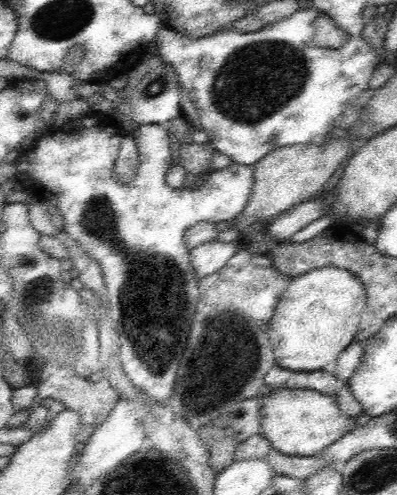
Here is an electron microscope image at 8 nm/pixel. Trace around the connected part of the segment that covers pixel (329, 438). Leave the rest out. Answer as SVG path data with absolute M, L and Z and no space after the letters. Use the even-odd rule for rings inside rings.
M264 384L261 398L260 430L259 432L270 441L272 451L277 451L288 456L314 456L321 454L322 450L348 434L356 428L355 417L343 415L340 412L334 395L322 394L312 389L286 388L272 389Z

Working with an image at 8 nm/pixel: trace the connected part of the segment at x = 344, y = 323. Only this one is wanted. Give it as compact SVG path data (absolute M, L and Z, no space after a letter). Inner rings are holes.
M328 265L291 277L269 320L269 343L276 365L296 372L314 372L334 364L355 340L366 301L364 285L349 270Z

